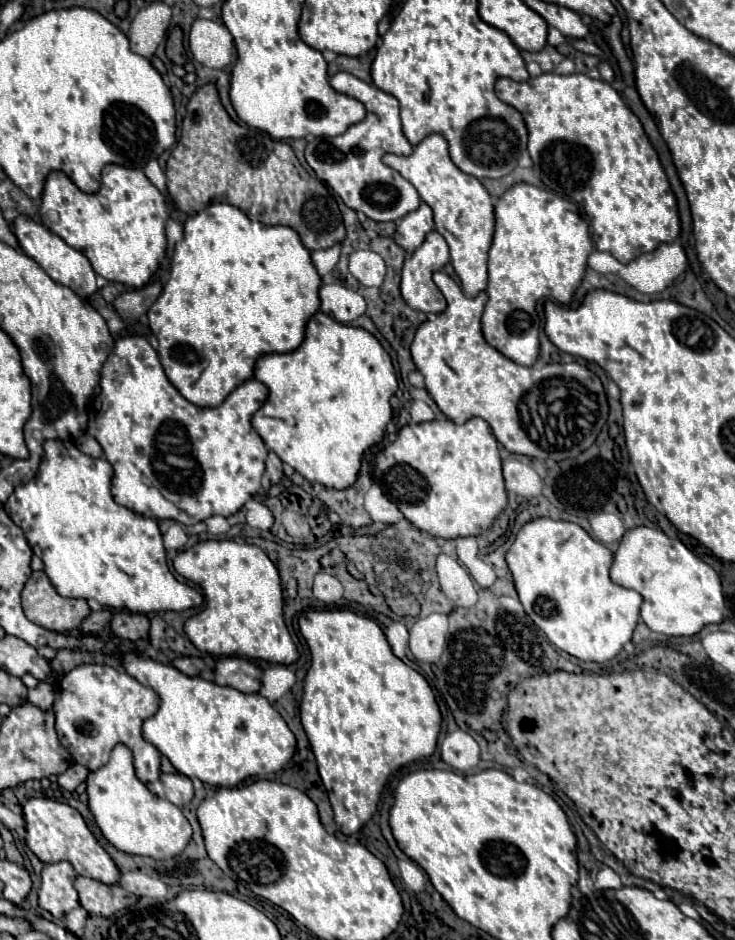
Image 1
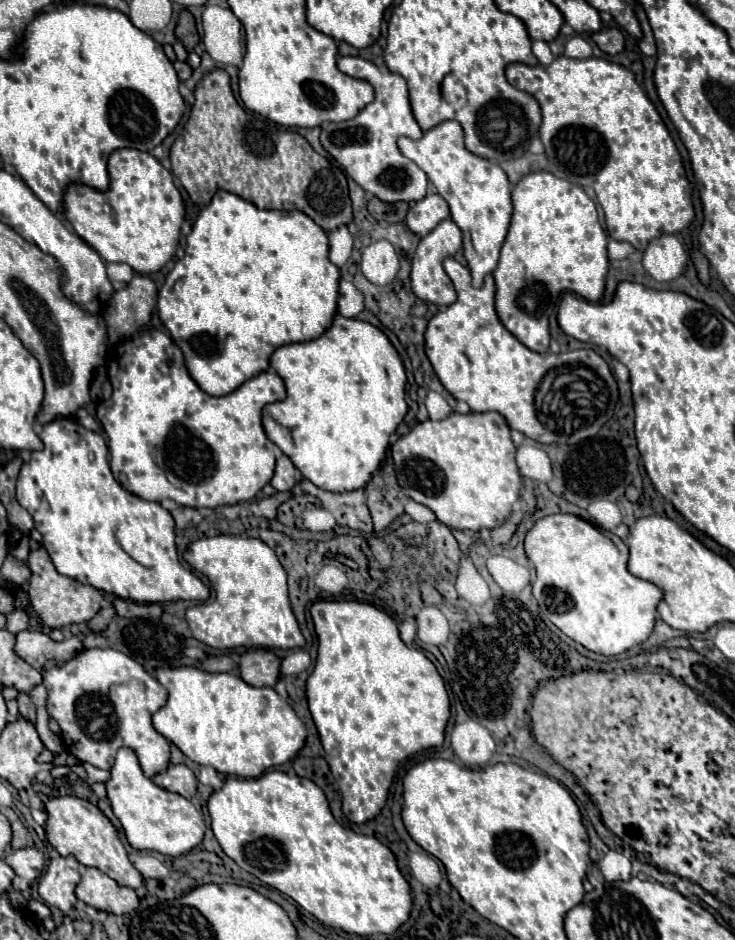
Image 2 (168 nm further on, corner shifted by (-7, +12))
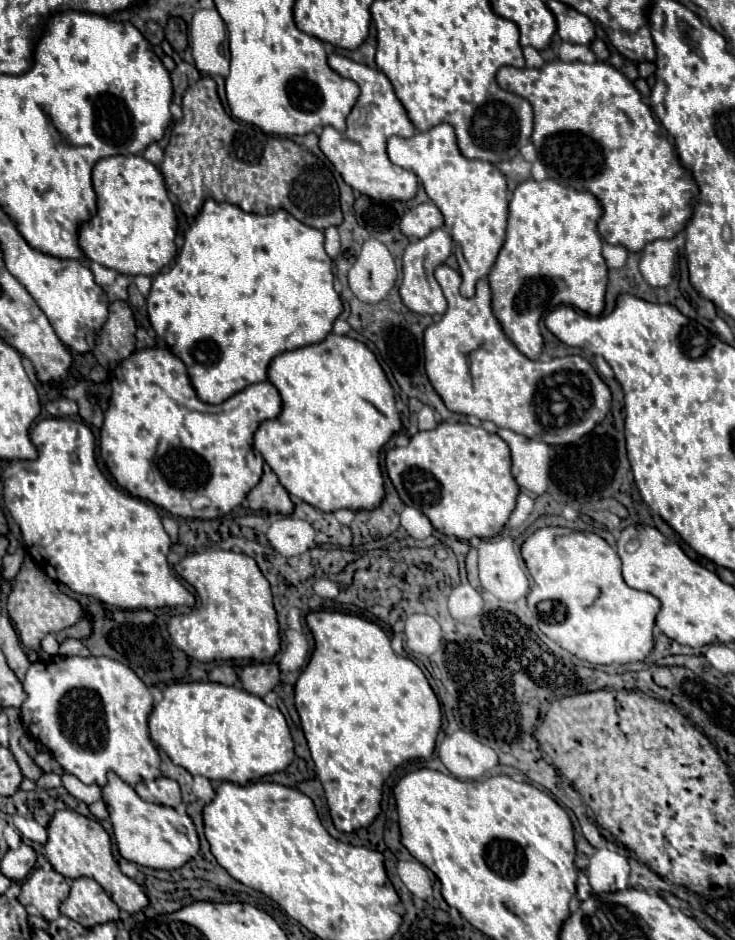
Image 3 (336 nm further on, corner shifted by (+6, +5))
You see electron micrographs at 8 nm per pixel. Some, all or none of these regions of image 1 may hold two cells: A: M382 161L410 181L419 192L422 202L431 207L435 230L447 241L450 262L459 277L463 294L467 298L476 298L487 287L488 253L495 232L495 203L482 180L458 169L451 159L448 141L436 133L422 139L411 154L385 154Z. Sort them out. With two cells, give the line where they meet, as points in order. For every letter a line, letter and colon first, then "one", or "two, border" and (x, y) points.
A: one

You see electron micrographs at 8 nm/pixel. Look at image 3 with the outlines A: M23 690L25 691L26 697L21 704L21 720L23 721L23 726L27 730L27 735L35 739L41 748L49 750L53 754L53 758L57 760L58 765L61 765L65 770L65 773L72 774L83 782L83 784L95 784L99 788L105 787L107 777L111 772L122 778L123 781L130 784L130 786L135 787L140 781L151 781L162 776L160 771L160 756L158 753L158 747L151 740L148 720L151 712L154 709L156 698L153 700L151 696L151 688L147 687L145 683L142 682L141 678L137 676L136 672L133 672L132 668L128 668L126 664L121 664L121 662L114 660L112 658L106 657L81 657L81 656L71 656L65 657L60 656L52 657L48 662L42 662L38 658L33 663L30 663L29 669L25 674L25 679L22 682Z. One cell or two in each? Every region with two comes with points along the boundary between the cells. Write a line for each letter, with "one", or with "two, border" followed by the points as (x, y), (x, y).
A: one

